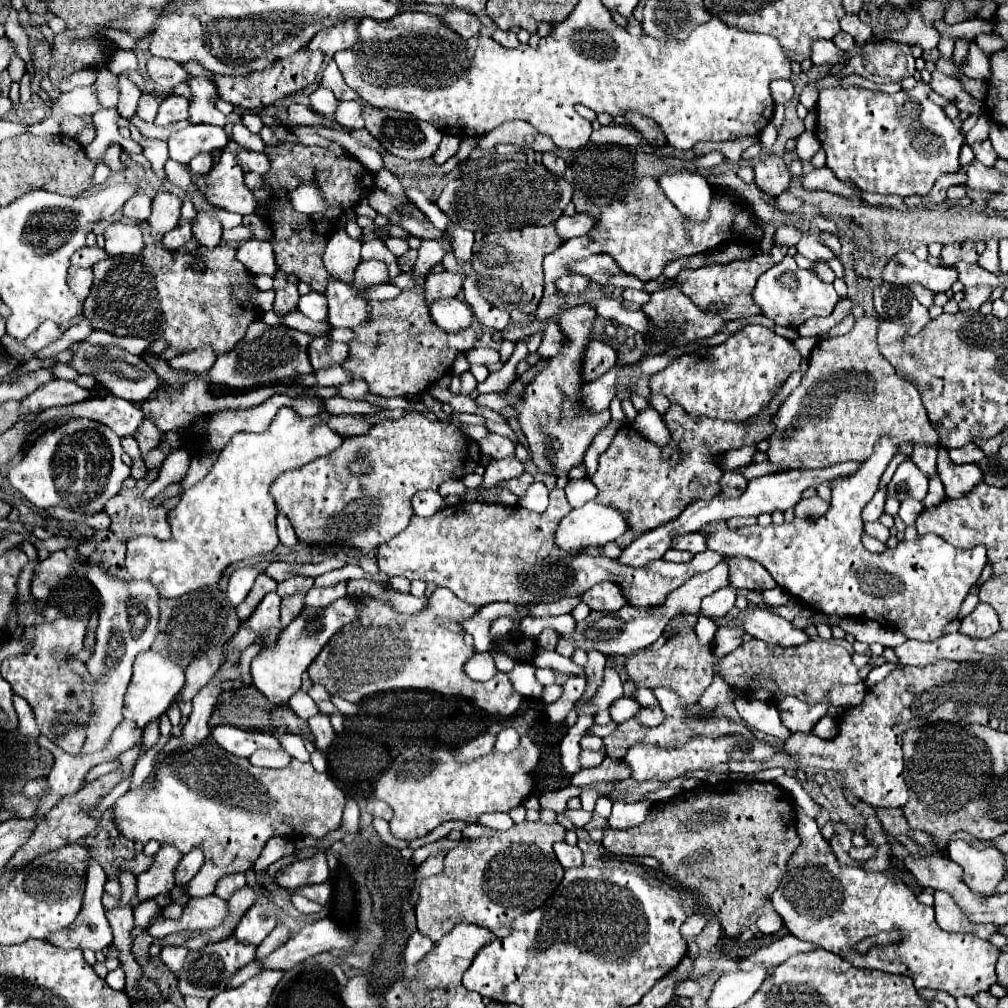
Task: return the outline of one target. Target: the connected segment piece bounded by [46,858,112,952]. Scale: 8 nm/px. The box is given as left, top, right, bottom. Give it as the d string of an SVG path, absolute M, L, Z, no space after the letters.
M90 858L90 862L86 864L86 890L84 890L84 904L82 904L82 910L76 918L76 922L62 930L62 932L56 932L52 934L46 942L50 942L52 946L58 946L58 948L64 948L64 950L72 950L72 948L78 948L78 950L104 950L112 944L112 930L108 926L108 920L104 916L104 906L100 902L102 898L102 892L104 892L104 884L106 884L106 872L102 870L102 866Z

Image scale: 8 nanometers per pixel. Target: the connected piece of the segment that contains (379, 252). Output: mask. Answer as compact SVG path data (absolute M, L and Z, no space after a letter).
M375 239L363 243L361 248L361 259L376 259L386 262L388 267L390 267L390 279L401 273L401 269L398 268L398 264L396 264L396 256L394 256L386 246L384 246L384 241L381 239Z

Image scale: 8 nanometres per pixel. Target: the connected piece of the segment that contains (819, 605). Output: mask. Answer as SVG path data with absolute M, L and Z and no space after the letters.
M886 436L878 438L878 442L874 444L874 454L868 460L864 460L854 474L838 478L838 492L832 490L830 510L822 518L816 520L794 518L794 522L782 522L770 526L754 524L736 530L730 530L724 524L722 528L706 534L706 544L710 550L716 550L724 556L746 556L760 562L772 574L772 578L778 582L780 588L784 588L792 598L804 602L816 612L840 614L852 618L862 616L862 620L874 620L880 622L882 626L896 628L906 638L936 640L944 636L944 628L958 618L964 598L968 596L970 588L978 582L982 568L988 562L986 548L976 546L970 550L962 550L948 544L944 538L936 534L924 534L924 536L916 536L914 540L902 540L898 542L896 548L892 550L886 548L882 554L872 554L862 546L860 534L864 522L860 518L860 512L876 494L880 478L896 452L898 446L894 446L890 438Z

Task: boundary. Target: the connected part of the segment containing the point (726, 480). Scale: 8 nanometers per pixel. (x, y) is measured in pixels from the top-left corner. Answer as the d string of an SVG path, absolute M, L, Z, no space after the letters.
M728 470L728 472L724 472L724 476L720 480L720 488L722 488L720 494L724 494L724 496L740 496L742 490L746 490L746 484L748 482L742 476L740 470Z

